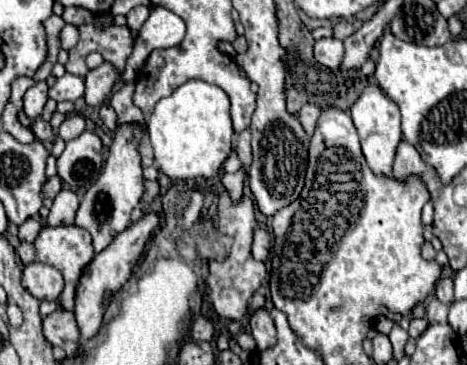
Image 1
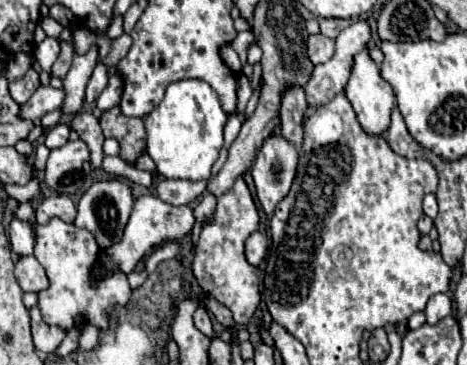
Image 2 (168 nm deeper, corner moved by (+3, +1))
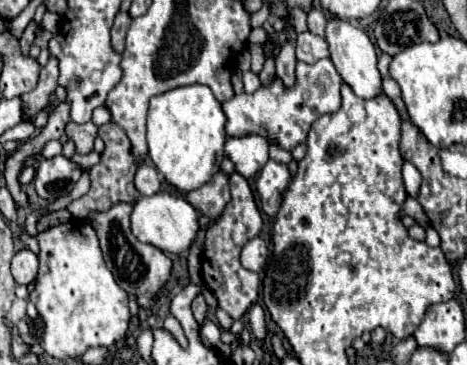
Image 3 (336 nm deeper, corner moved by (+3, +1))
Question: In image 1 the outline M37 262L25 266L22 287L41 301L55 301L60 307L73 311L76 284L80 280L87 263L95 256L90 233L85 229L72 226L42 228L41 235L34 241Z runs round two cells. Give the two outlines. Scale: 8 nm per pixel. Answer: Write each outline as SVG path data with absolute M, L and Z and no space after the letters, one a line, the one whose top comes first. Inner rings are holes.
M75 224L72 226L58 227L43 226L41 235L38 235L33 244L37 262L45 263L45 265L50 265L51 267L57 267L64 276L65 285L57 304L64 309L73 311L76 284L78 284L87 263L90 263L90 260L95 256L90 233Z
M35 262L23 269L22 287L41 301L57 302L64 289L64 276L57 267Z

